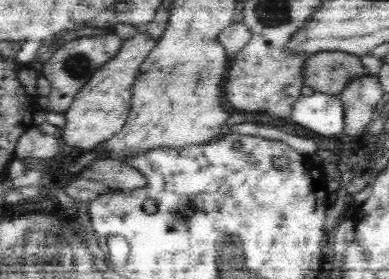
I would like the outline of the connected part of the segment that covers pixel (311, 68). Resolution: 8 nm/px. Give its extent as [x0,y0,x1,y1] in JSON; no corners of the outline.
[301,51,366,96]

